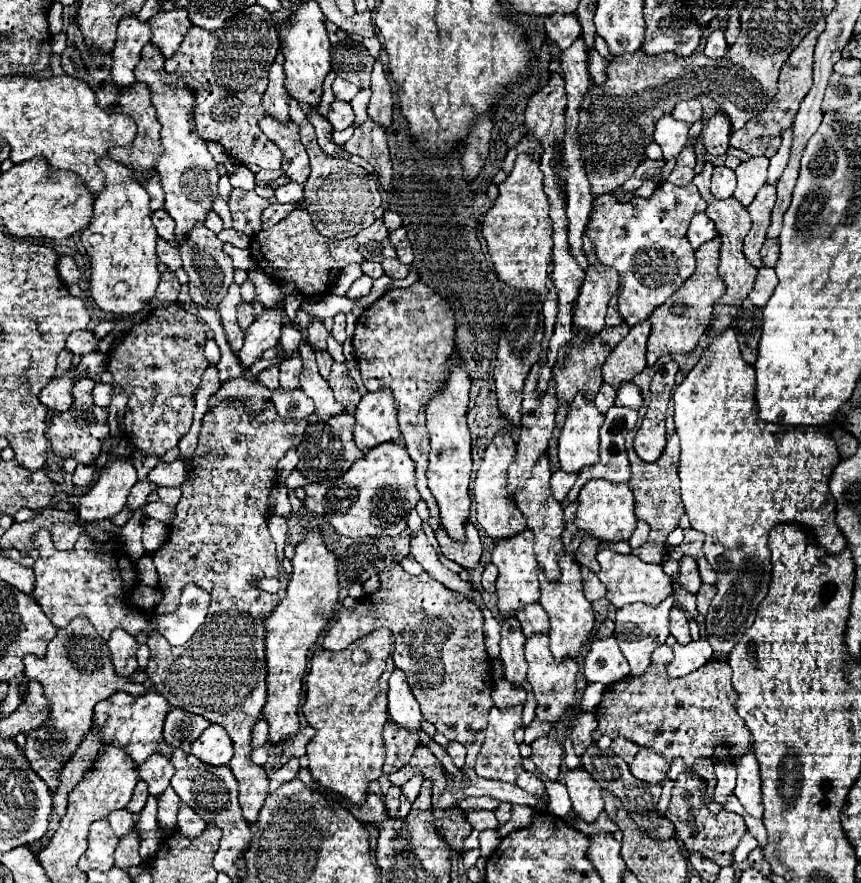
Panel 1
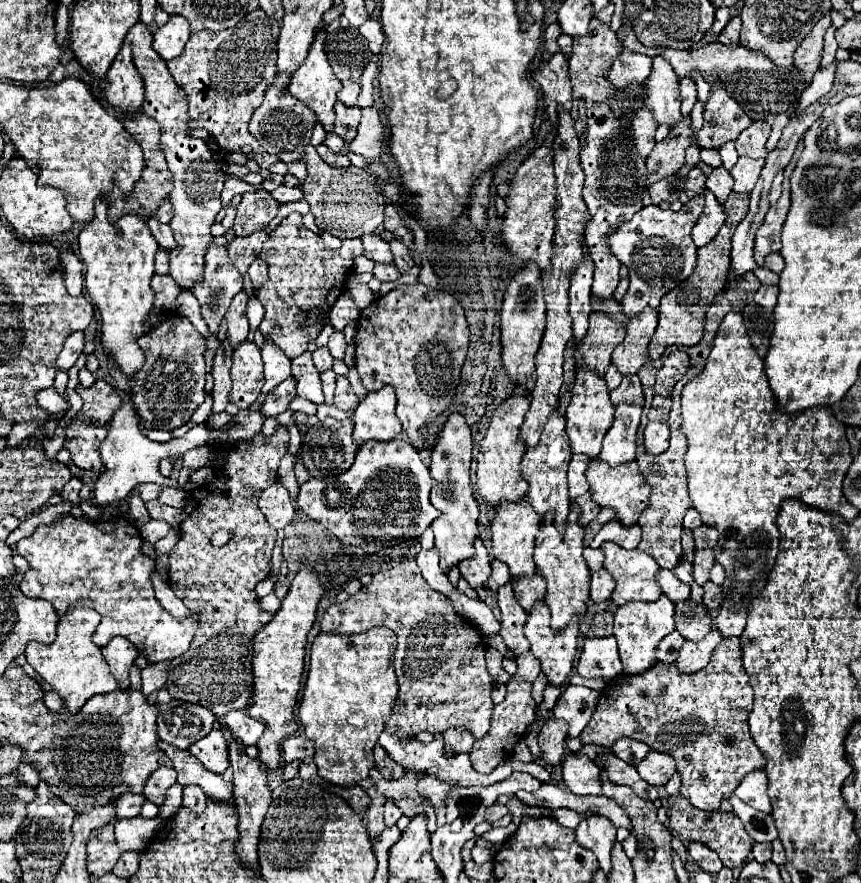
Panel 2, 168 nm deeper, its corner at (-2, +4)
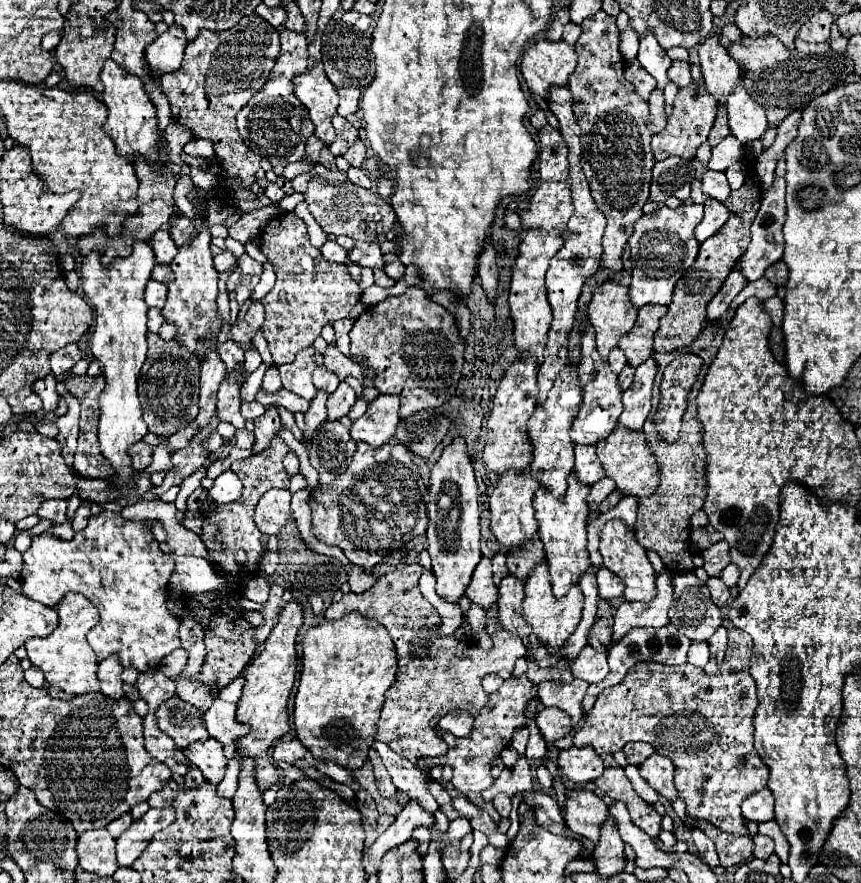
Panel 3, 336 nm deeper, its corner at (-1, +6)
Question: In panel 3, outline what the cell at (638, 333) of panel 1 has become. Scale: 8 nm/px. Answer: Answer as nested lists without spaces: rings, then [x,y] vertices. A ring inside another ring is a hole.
[[[648,304],[638,310],[638,320],[626,336],[620,338],[618,346],[624,350],[630,366],[640,366],[652,354],[652,336],[658,330],[660,318],[668,312],[668,306]]]

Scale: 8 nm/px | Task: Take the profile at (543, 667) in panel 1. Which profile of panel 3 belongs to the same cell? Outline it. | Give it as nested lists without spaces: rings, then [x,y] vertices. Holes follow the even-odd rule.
[[[540,562],[540,566],[534,566],[530,572],[530,578],[526,580],[526,598],[524,598],[524,620],[532,626],[538,640],[544,642],[544,646],[558,650],[564,646],[564,642],[570,638],[570,634],[576,630],[582,614],[582,590],[578,582],[568,590],[564,598],[554,598],[552,586],[550,586],[550,574],[546,570],[546,562]]]

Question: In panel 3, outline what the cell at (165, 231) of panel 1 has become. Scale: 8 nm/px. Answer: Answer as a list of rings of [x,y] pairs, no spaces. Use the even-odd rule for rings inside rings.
[[[158,230],[154,234],[154,238],[150,240],[150,246],[154,250],[154,258],[156,258],[156,264],[170,264],[178,252],[176,244],[172,242],[170,234],[166,234],[166,230]]]

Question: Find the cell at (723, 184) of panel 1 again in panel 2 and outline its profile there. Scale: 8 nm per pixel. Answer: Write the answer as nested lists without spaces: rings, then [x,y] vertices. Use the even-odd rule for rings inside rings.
[[[719,166],[719,168],[715,168],[715,170],[711,172],[711,176],[707,178],[707,188],[709,188],[709,190],[715,194],[715,198],[723,204],[725,198],[727,198],[727,194],[733,190],[733,182],[735,182],[735,180],[731,180],[729,170],[725,170],[723,166]]]

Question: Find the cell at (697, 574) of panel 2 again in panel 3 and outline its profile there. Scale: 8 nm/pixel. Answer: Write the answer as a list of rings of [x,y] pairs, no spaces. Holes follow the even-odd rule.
[[[726,540],[710,546],[708,550],[702,552],[704,558],[704,570],[708,576],[718,576],[728,564],[730,564],[730,546]]]

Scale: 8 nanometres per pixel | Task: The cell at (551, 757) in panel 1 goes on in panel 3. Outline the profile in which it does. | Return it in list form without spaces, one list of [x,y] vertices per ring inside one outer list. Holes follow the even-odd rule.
[[[542,708],[536,716],[536,724],[546,740],[560,740],[572,730],[570,716],[556,708]]]

